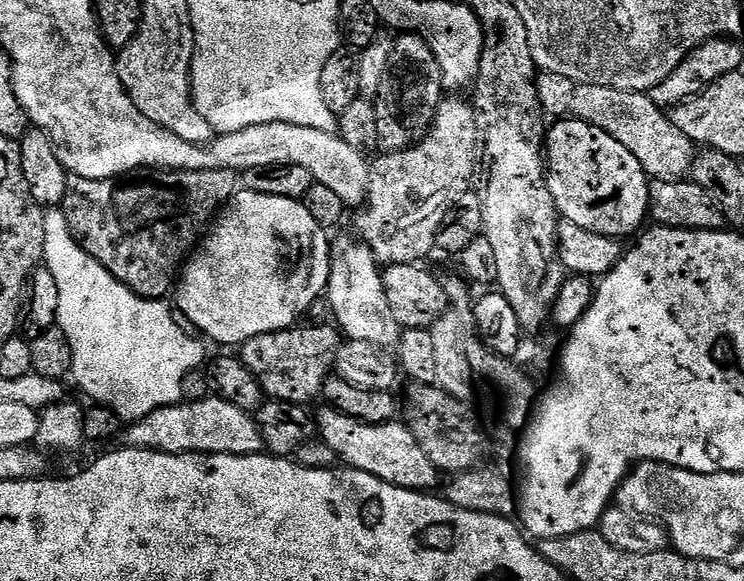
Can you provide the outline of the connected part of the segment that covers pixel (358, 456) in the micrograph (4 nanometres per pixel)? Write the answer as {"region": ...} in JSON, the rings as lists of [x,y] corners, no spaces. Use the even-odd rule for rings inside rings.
{"region":[[[331,406],[324,408],[320,414],[317,413],[316,430],[318,436],[326,442],[327,448],[341,459],[339,461],[343,465],[374,474],[399,488],[427,492],[435,489],[432,487],[440,478],[439,471],[426,457],[408,425],[398,420],[384,424],[368,424]]]}

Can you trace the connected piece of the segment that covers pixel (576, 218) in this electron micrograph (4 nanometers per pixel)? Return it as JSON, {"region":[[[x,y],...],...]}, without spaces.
{"region":[[[560,118],[546,132],[546,171],[550,194],[556,203],[556,211],[561,217],[582,226],[582,230],[594,230],[594,234],[625,238],[631,232],[641,231],[640,223],[649,219],[648,186],[650,177],[620,140],[616,140],[606,130],[594,126],[589,120]]]}

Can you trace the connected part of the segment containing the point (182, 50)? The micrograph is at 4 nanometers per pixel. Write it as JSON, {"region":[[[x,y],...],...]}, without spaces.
{"region":[[[142,10],[140,29],[138,34],[125,48],[119,49],[115,57],[116,73],[122,86],[128,92],[128,97],[138,106],[146,118],[166,130],[170,130],[183,141],[194,142],[201,146],[207,145],[216,134],[214,128],[203,122],[184,124],[184,114],[195,113],[192,102],[192,49],[189,44],[166,44],[160,38],[160,32],[154,22],[156,14],[152,10]]]}

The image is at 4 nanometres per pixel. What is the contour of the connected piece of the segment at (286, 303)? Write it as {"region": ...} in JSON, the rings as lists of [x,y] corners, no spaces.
{"region":[[[247,190],[237,191],[235,196],[228,199],[227,204],[220,209],[214,223],[207,229],[206,235],[199,241],[198,247],[189,255],[182,271],[178,276],[178,283],[174,288],[176,296],[175,307],[180,307],[179,315],[185,321],[189,320],[200,332],[205,332],[212,340],[220,344],[236,344],[243,346],[250,338],[258,334],[270,334],[271,332],[283,332],[285,328],[291,328],[297,323],[296,320],[316,299],[325,295],[328,287],[328,279],[331,272],[331,248],[329,233],[318,222],[310,218],[310,214],[304,208],[295,208],[293,203],[286,198],[278,198],[270,194],[258,194]]]}

